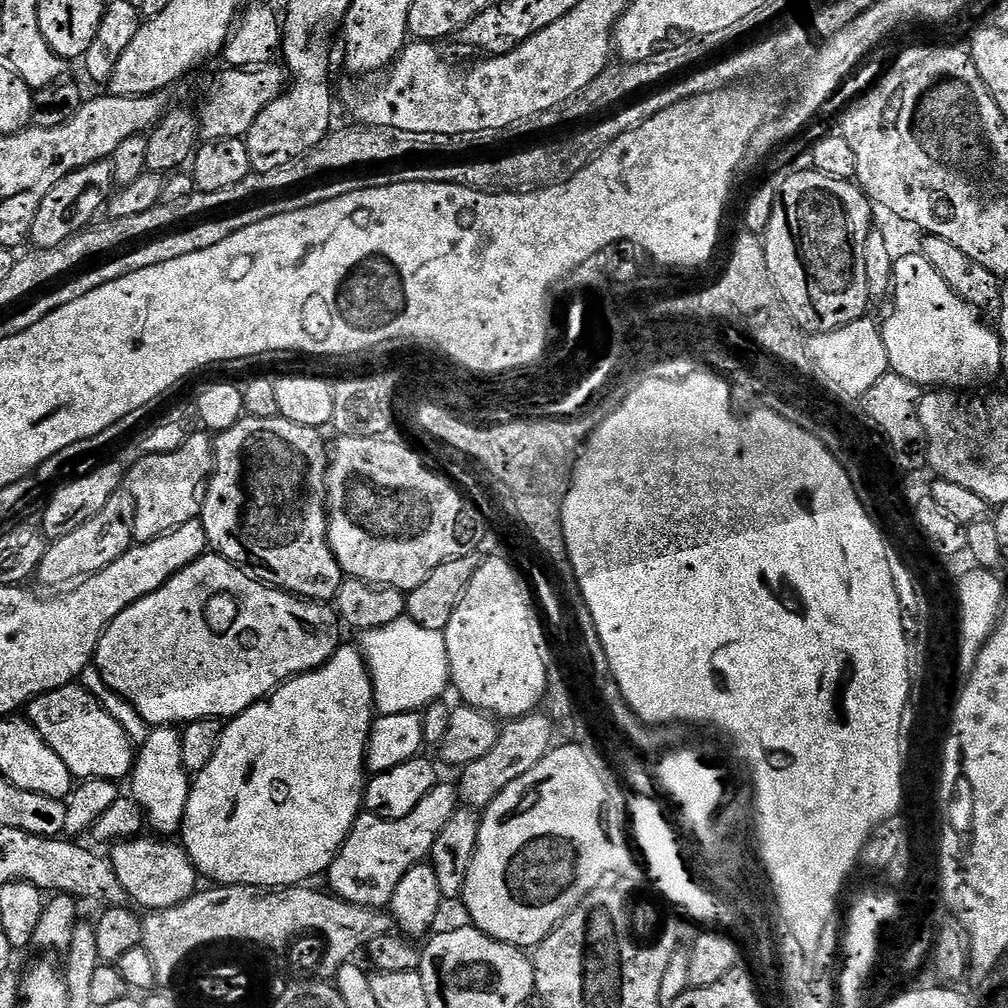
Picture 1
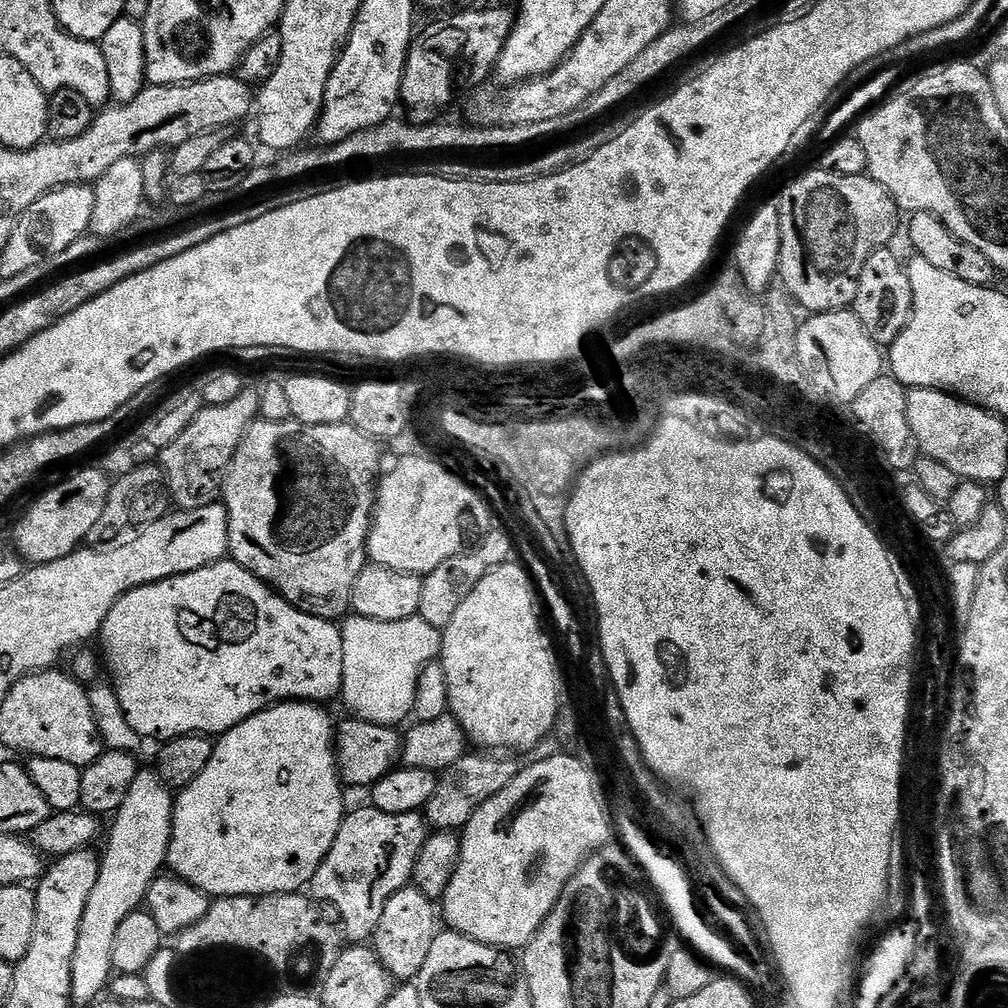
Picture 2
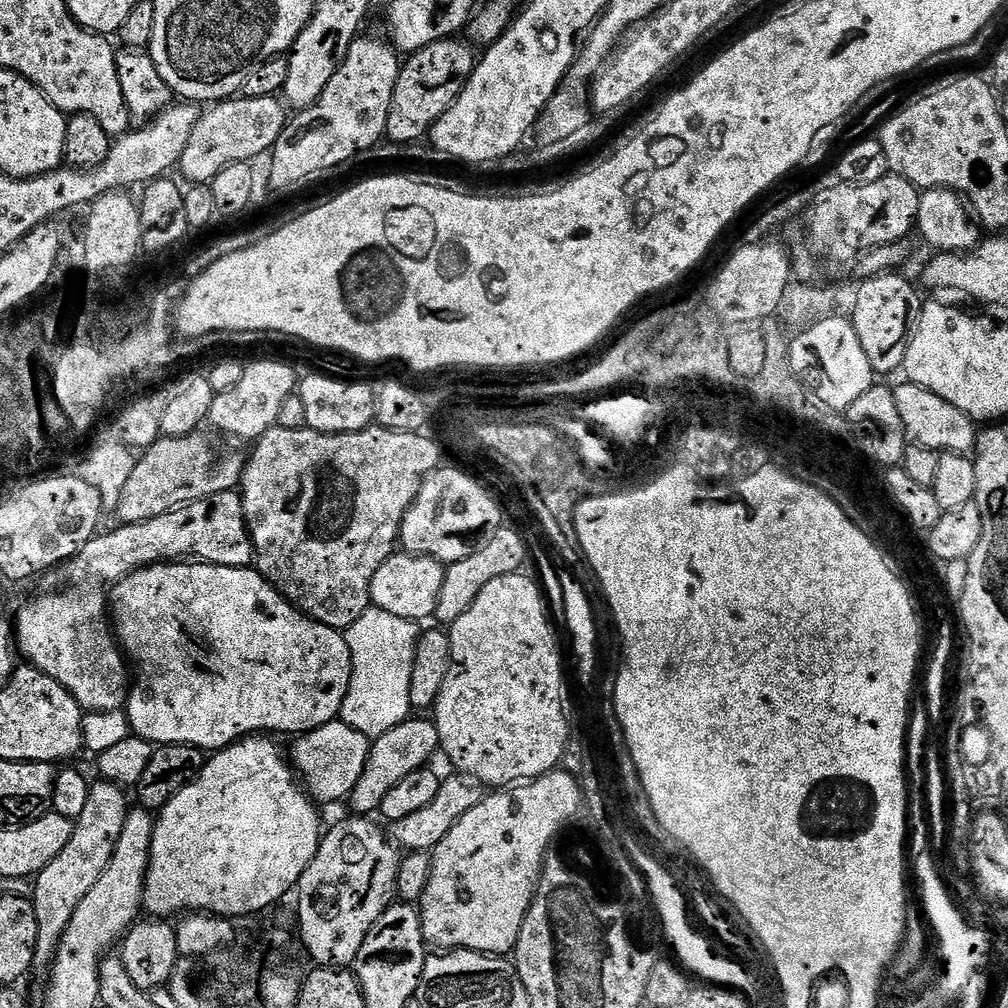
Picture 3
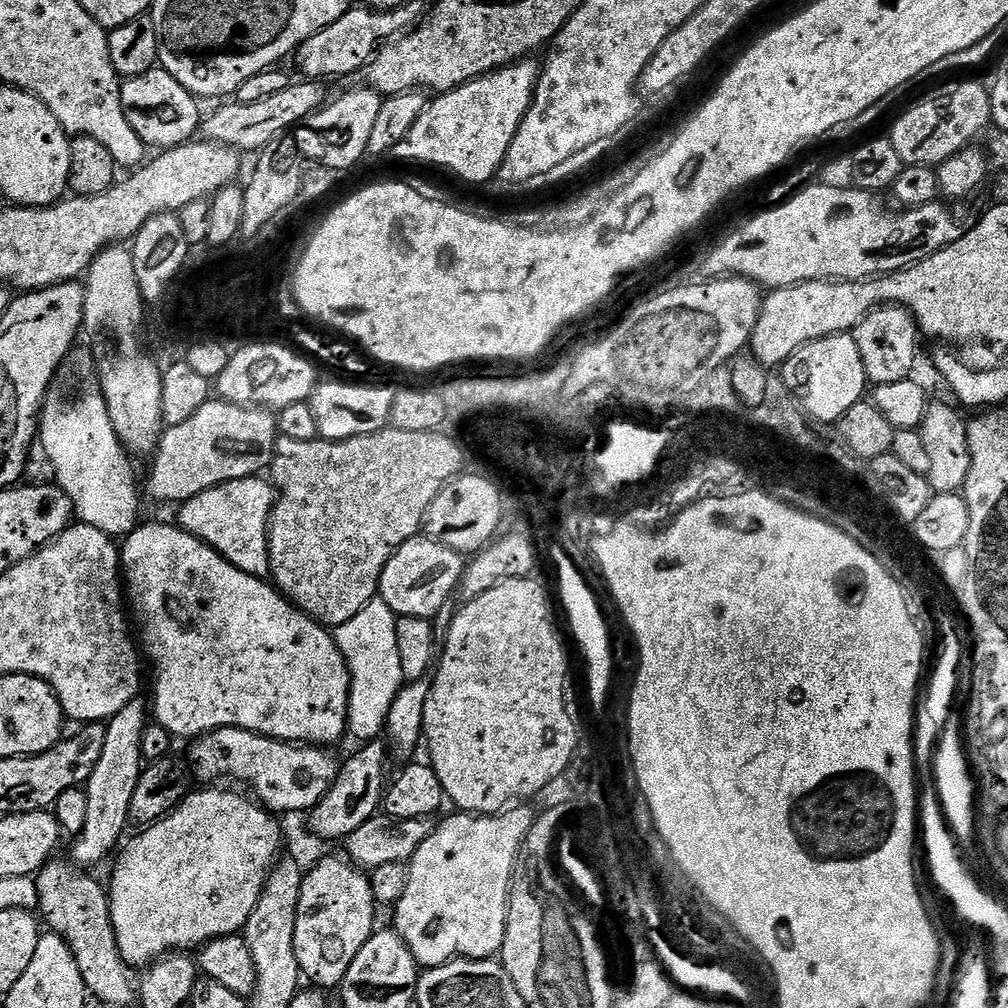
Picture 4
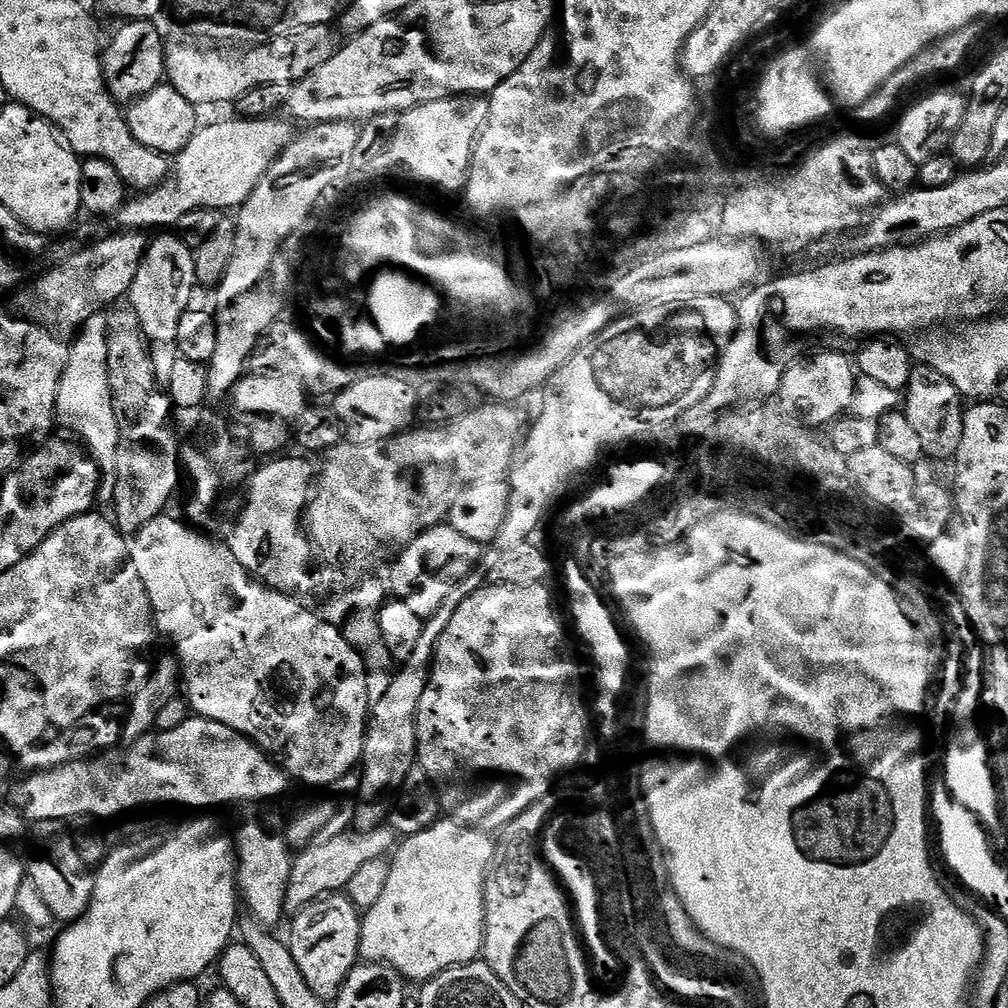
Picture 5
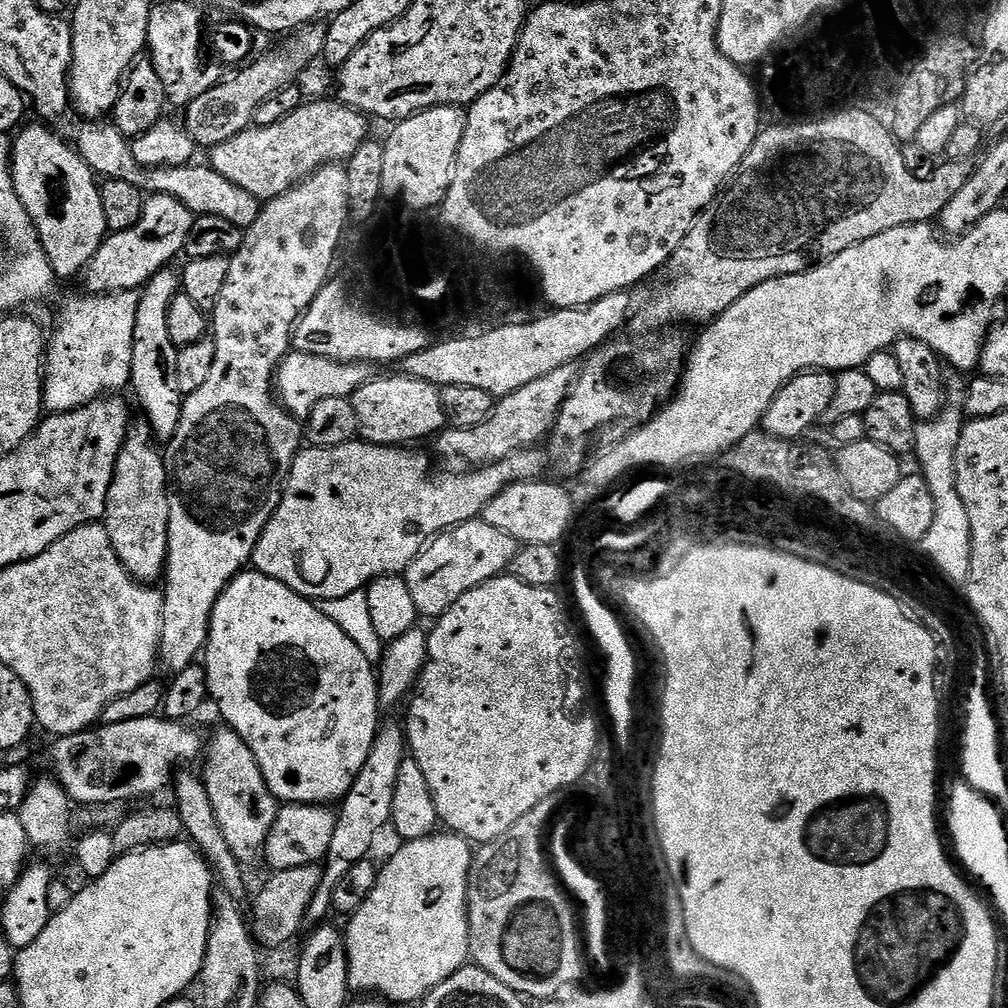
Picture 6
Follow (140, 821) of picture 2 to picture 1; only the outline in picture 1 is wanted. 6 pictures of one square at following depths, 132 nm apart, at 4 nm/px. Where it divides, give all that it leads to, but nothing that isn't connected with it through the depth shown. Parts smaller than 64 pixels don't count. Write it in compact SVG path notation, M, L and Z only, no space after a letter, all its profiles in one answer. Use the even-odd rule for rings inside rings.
M153 727L146 742L139 745L136 762L132 766L130 795L144 811L147 827L152 827L156 831L153 833L164 838L175 837L183 829L186 802L192 789L190 774L182 762L183 745L183 735L175 727Z

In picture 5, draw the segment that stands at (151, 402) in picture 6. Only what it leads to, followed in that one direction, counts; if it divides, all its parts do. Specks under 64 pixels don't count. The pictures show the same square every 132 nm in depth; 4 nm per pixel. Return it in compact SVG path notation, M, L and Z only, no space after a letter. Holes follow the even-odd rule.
M160 234L149 243L144 258L138 268L138 274L128 292L127 299L131 308L138 314L140 331L148 341L148 349L154 362L154 374L160 385L166 386L174 374L174 362L180 359L176 349L178 342L178 322L182 314L193 307L192 291L197 291L196 257L193 249L184 245L176 234Z

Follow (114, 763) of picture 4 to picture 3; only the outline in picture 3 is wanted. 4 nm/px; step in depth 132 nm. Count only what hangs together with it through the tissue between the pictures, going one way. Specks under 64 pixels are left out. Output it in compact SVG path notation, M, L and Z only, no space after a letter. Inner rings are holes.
M115 782L99 783L92 784L90 799L82 809L80 819L73 823L66 850L35 877L31 901L38 918L37 969L47 969L56 959L56 948L62 942L62 934L66 934L66 926L70 926L70 918L74 918L74 910L78 910L78 902L90 894L90 886L94 886L102 870L106 870L114 846L118 846L118 834L122 834L122 826L126 826L130 803L124 797L125 789Z

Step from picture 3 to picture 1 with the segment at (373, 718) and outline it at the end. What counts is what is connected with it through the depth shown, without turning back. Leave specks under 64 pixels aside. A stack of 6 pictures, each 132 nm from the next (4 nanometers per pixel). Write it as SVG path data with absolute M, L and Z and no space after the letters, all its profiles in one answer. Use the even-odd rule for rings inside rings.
M401 618L390 622L381 628L370 628L358 640L358 647L364 660L368 664L368 671L372 674L372 689L376 699L376 712L381 716L390 714L406 714L407 712L420 712L430 704L441 699L444 691L449 691L450 662L446 654L446 638L438 630L426 630L426 626L418 626L418 622Z

